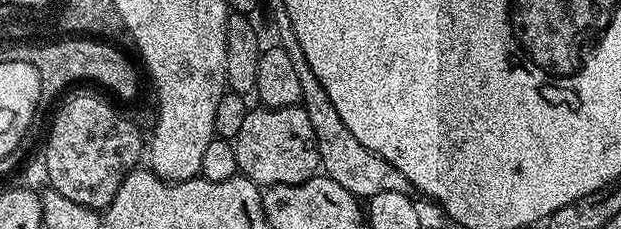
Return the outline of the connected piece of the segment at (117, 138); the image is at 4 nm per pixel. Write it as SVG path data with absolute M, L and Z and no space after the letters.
M78 93L75 97L69 97L55 111L54 122L50 125L50 138L46 141L46 173L50 176L48 185L64 195L64 199L72 199L72 203L80 203L85 209L102 211L112 203L123 178L137 162L134 160L141 149L143 152L144 141L138 138L133 123L125 121L104 98L94 93Z

